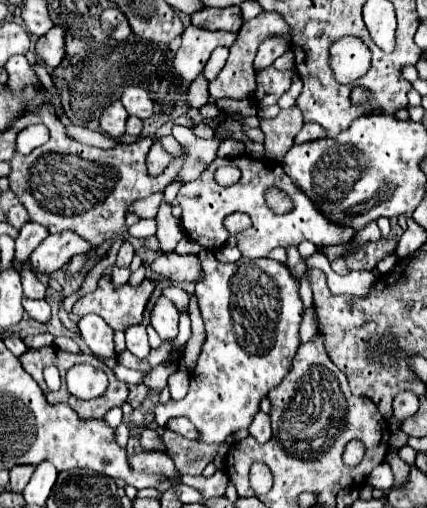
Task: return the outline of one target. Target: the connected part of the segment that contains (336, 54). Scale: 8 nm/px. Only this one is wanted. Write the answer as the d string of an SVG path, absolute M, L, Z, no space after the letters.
M340 38L330 46L330 66L340 84L350 84L370 66L370 50L358 38Z

